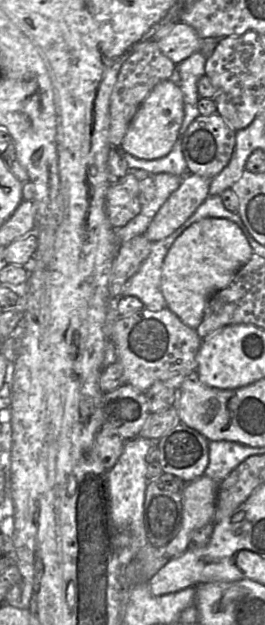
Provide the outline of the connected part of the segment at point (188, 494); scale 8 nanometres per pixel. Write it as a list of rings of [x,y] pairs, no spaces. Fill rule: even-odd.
[[[202,475],[186,483],[182,494],[181,527],[164,548],[168,558],[176,557],[188,548],[191,533],[212,522],[219,483]]]

